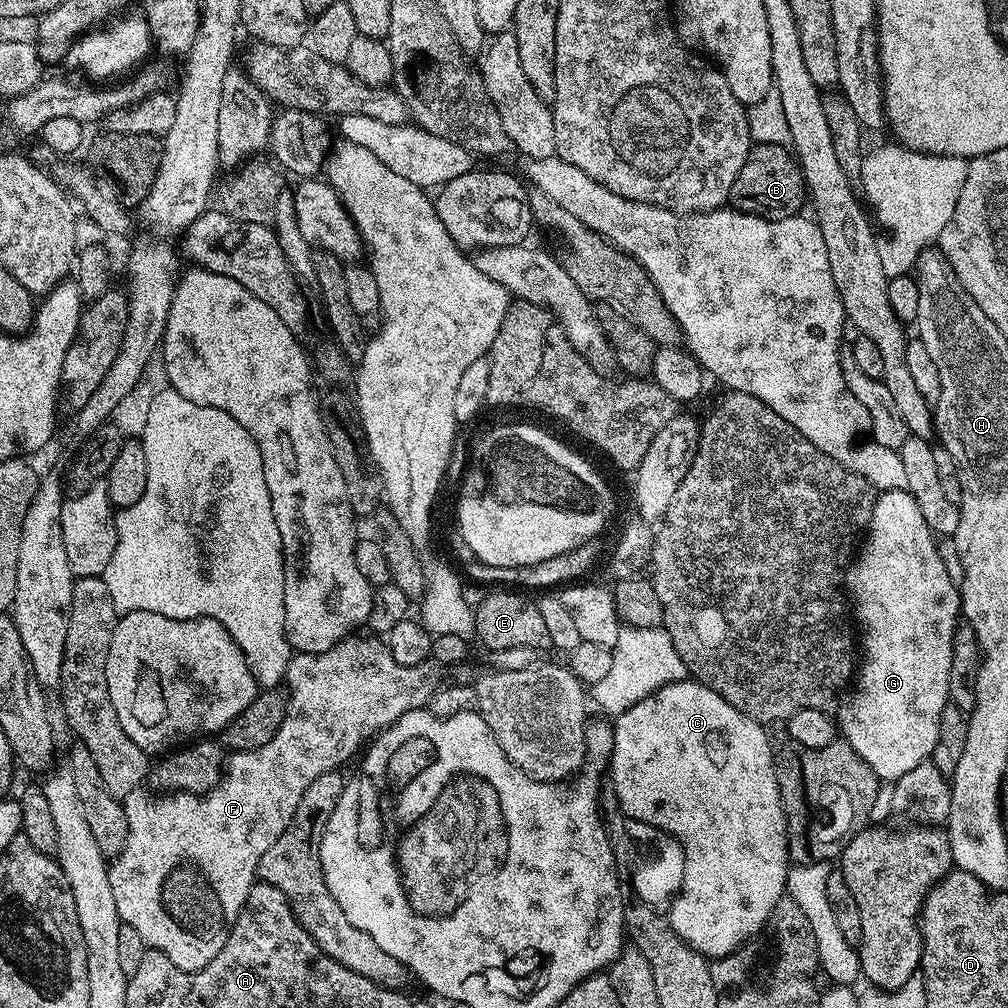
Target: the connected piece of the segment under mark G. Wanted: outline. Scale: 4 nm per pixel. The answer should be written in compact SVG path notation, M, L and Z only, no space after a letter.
M903 488L880 492L862 547L846 569L846 592L858 625L858 644L862 656L864 652L864 665L861 668L859 665L856 689L855 684L851 689L852 697L850 692L839 705L838 728L862 762L866 762L866 766L870 766L884 782L895 782L931 757L938 739L939 719L943 708L950 703L948 679L952 643L962 620L960 589L954 576L952 580L948 573L936 543L937 537L930 526L926 526L926 518L922 518L922 510L918 510L918 502L909 492Z

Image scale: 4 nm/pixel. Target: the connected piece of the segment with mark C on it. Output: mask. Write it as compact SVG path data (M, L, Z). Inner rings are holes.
M692 678L667 684L666 687L659 688L654 694L642 698L640 702L628 708L627 720L628 725L624 728L624 736L622 732L622 735L614 742L611 758L614 772L616 768L614 784L620 795L620 811L629 821L665 822L664 820L676 820L670 825L670 831L675 843L686 854L685 877L682 883L682 894L675 896L667 909L668 922L678 934L678 938L685 940L695 952L700 952L709 958L729 956L731 952L743 946L746 941L764 931L764 924L770 918L774 906L786 896L787 876L790 869L788 827L776 781L774 744L768 741L768 736L764 733L767 732L765 725L758 723L754 718L746 718L746 714L734 710L734 706L730 706L730 702L726 702L726 698L714 694L714 690L710 690L705 684Z

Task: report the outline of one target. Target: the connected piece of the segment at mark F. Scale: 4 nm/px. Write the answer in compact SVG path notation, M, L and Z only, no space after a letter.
M372 634L360 635L347 636L334 646L330 646L325 652L296 652L293 655L292 661L288 663L286 673L288 709L286 710L286 718L282 718L282 726L278 726L278 734L274 734L274 738L270 738L270 742L266 742L266 746L256 748L252 752L231 753L228 758L230 759L229 762L228 759L226 762L226 771L221 775L219 784L210 789L208 793L173 792L161 795L159 797L161 800L156 800L157 793L155 791L141 786L135 788L129 796L123 797L122 803L128 823L128 837L119 856L108 864L110 890L114 890L114 906L120 915L120 923L134 926L134 930L138 930L138 935L142 937L144 945L148 948L157 948L162 954L166 954L166 958L170 958L170 962L174 962L174 966L178 966L178 970L186 970L187 972L202 970L216 957L218 950L222 950L234 922L244 908L252 885L257 883L260 863L266 850L270 850L270 846L274 846L274 842L278 842L278 838L282 838L286 826L290 826L294 814L300 808L306 790L310 790L310 782L322 778L322 774L337 771L339 766L344 766L340 764L346 763L358 748L363 749L373 737L383 732L385 728L389 728L395 720L402 718L407 712L424 708L430 702L432 695L445 685L446 666L444 664L428 657L418 666L402 666L402 662L394 662L394 654L390 654L388 645L383 639Z

